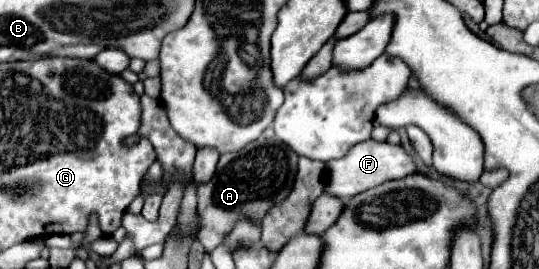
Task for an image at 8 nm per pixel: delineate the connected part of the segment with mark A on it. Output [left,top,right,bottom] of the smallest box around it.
[198,137,298,251]

